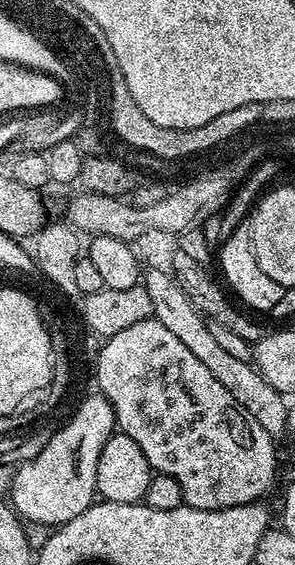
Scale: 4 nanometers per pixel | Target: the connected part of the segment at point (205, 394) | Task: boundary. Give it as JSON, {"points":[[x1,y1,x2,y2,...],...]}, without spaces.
{"points":[[152,318,147,321,139,321,135,325,130,325,128,329,123,329,119,333,108,336,100,344,100,351,97,355,95,364,95,376,97,375,96,390,104,395,105,399,113,407,113,417,115,427,120,434,131,437,135,441,135,445,139,445,139,449,143,449,143,457,147,457,149,466,159,475,170,475,175,477,175,481,179,481,179,489,183,489,183,497,185,498,184,506,194,507,195,509,203,509,204,511,222,511,228,507,235,505,243,505,244,503,256,503,273,487,273,478,277,475,277,451,273,448,275,439,263,427,251,417,249,413,231,397,231,393,227,391,211,375,203,362,183,345,174,333,159,322,158,319]]}

